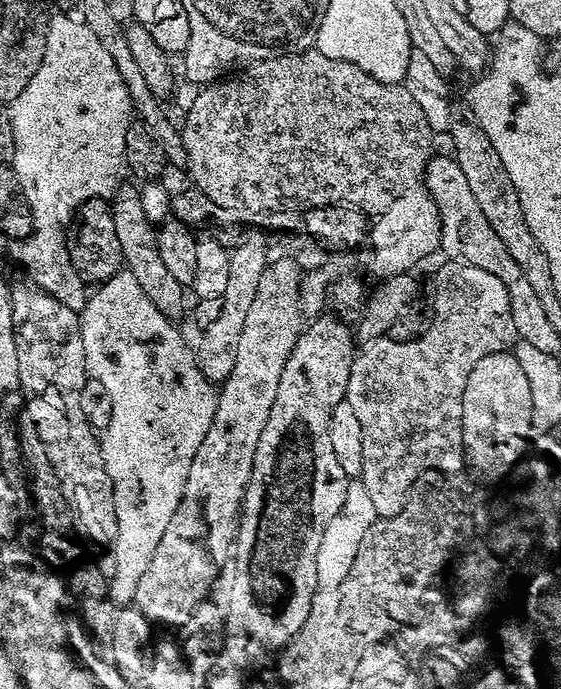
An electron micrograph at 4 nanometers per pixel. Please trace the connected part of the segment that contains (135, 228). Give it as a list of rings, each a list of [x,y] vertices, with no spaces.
[[[121,183],[117,187],[116,195],[110,200],[114,214],[114,231],[118,234],[118,246],[122,246],[120,259],[123,267],[130,274],[134,274],[134,278],[138,278],[138,284],[142,286],[142,290],[146,290],[150,302],[154,302],[154,306],[162,310],[162,314],[169,318],[177,318],[176,316],[184,312],[185,285],[180,284],[178,278],[170,274],[170,270],[166,270],[162,254],[158,254],[157,225],[142,208],[141,189],[135,183],[132,184]]]

